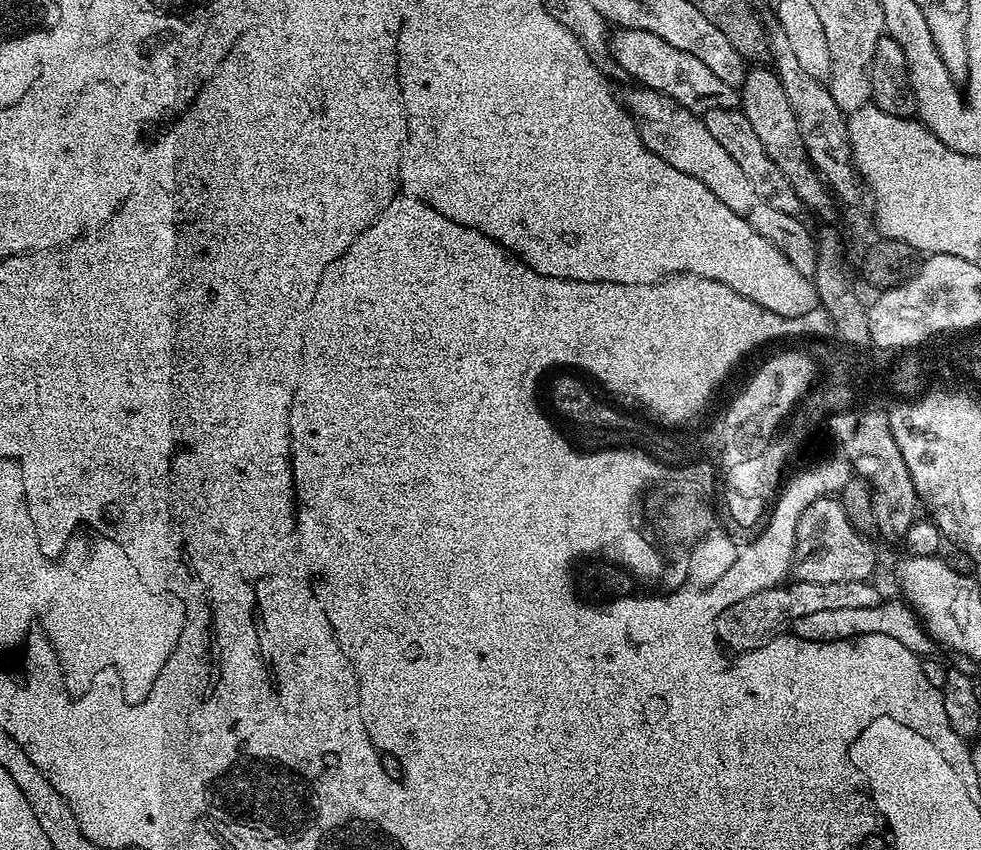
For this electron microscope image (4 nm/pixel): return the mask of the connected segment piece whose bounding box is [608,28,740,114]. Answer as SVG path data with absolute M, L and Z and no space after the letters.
M616 28L611 33L608 48L616 61L617 69L633 76L637 85L650 88L660 94L666 94L686 110L703 114L715 108L740 108L740 94L737 89L726 86L722 78L716 77L710 66L704 65L694 54L670 46L670 42L650 34L650 30L637 28Z

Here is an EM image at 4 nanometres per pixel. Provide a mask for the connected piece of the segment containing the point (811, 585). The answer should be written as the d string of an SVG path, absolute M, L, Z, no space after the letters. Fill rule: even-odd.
M872 580L858 582L784 582L777 587L768 587L758 594L749 594L742 602L723 608L716 620L716 636L721 645L733 653L752 652L766 646L775 636L785 635L798 618L822 610L846 610L848 608L877 608L882 595ZM733 648L733 649L732 649Z

